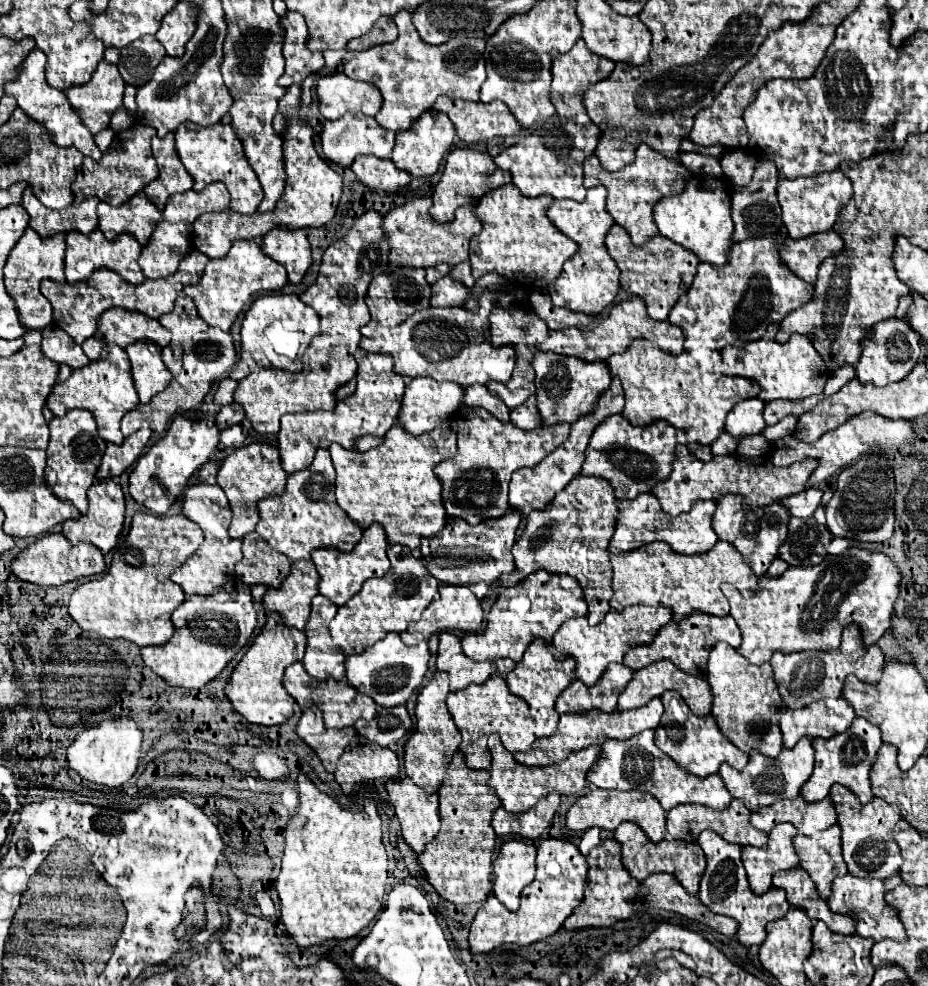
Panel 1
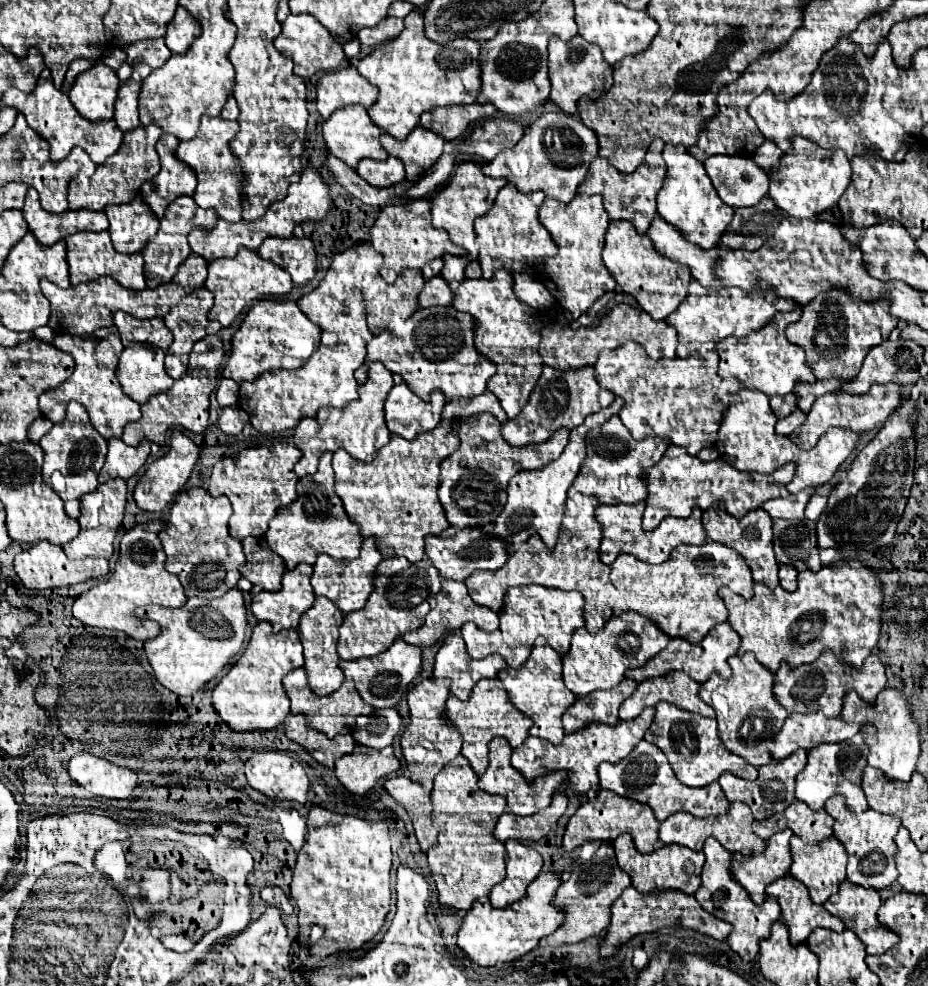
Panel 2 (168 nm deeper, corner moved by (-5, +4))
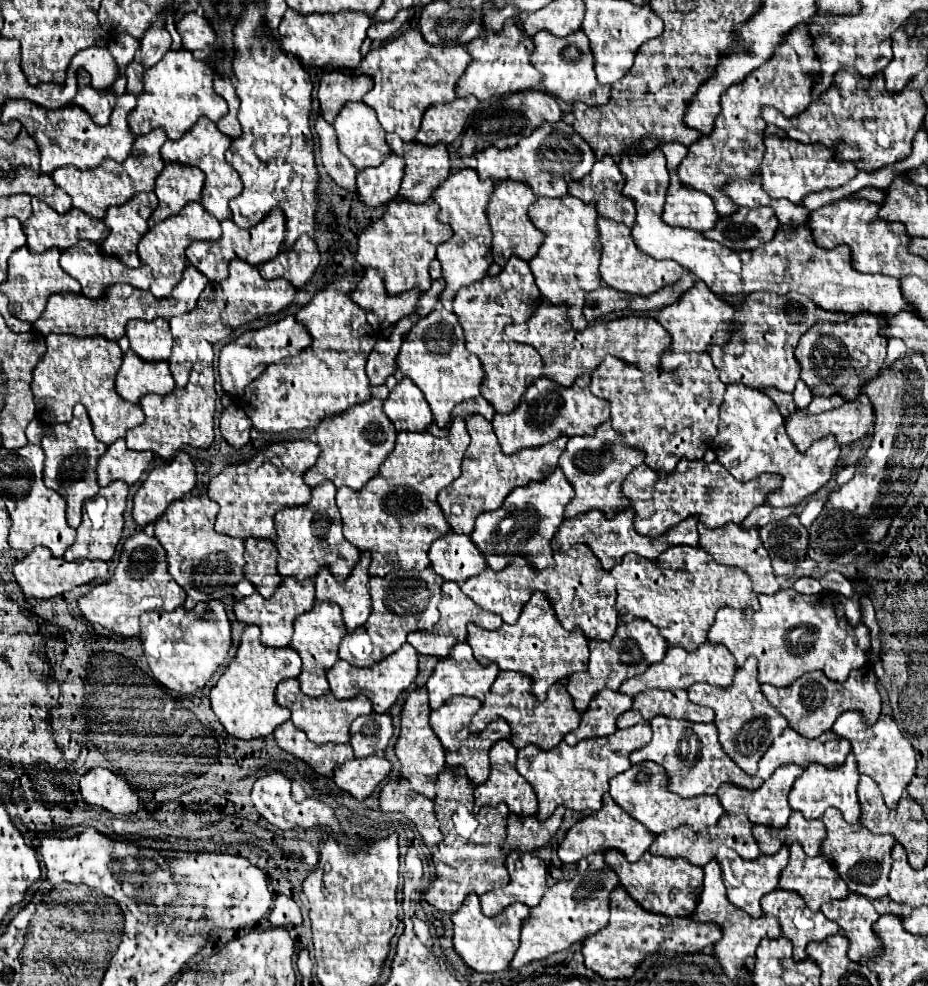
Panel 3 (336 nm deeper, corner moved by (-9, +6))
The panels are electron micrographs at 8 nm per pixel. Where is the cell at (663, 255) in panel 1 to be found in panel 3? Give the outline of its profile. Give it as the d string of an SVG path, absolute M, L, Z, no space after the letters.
M597 218L597 228L599 228L599 240L601 240L601 264L599 264L599 274L601 280L621 292L631 292L631 294L641 294L649 296L665 286L675 284L681 274L685 272L683 266L679 266L673 260L655 260L637 250L631 238L631 230L625 224L611 222L609 218Z

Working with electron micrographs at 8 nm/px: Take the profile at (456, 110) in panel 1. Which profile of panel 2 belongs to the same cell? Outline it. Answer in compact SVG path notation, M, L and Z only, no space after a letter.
M457 104L453 108L433 108L421 116L421 126L441 134L445 140L455 140L467 134L473 122L497 116L493 104Z

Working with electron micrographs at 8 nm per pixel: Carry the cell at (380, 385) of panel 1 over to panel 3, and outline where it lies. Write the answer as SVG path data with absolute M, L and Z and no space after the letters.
M373 386L371 398L365 404L357 404L349 408L345 414L335 418L325 418L317 428L317 444L321 446L321 456L317 464L307 470L305 484L319 486L323 482L333 482L337 488L349 486L353 490L361 490L379 470L387 454L395 446L395 428L391 420L383 412L383 402L389 396L387 386Z

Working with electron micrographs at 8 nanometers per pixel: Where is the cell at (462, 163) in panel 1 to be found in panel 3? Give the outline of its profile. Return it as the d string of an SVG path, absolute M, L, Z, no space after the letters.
M463 168L451 174L437 190L433 192L433 200L439 204L439 222L447 222L453 228L453 238L437 248L437 260L443 268L443 278L447 282L445 292L439 296L441 300L453 300L459 288L469 286L487 276L489 266L493 264L491 250L491 230L487 222L487 202L493 192L491 180L479 180L475 170Z

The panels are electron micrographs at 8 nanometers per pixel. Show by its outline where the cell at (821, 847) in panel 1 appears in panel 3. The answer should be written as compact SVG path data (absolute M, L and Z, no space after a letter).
M793 844L789 850L791 850L789 862L787 862L787 866L783 868L781 878L779 878L779 888L781 888L781 890L797 892L811 910L819 910L821 904L833 902L833 900L839 900L839 898L845 898L845 894L849 894L847 884L839 878L837 870L831 866L831 862L829 862L823 854L811 858L811 856L807 856L807 854L803 852L803 848L801 848L799 844Z

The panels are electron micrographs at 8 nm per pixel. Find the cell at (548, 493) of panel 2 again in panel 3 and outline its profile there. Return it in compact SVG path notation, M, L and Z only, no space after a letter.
M557 468L543 482L531 482L529 486L513 490L499 510L481 514L481 518L477 518L471 540L481 550L481 554L485 554L487 568L503 570L505 566L509 566L509 556L525 556L537 570L555 566L551 540L563 522L563 510L571 502L571 498L573 486Z

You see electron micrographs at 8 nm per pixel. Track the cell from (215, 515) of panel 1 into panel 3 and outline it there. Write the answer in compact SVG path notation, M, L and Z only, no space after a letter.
M191 496L173 502L155 524L155 538L167 552L169 574L187 592L183 608L191 610L197 602L223 600L233 594L237 582L243 580L245 546L239 538L229 538L213 530L219 506L209 496Z

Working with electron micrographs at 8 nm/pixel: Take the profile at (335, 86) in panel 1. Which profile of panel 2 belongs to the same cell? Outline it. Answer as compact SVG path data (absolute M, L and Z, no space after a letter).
M347 66L321 76L317 84L317 110L323 118L329 118L331 112L361 104L371 108L377 102L377 88L369 84L357 68Z

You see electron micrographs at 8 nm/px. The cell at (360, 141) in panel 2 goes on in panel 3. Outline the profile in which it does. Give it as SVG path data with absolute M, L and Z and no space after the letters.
M347 102L333 124L341 152L362 170L369 166L378 166L369 161L369 148L375 150L375 158L389 156L389 146L385 142L385 130L377 122L377 116L363 102Z

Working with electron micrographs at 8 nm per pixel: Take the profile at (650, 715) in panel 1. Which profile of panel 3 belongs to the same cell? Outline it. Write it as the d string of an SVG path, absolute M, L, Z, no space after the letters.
M639 722L633 728L617 730L609 738L591 738L585 742L579 742L577 746L569 746L565 742L557 744L553 750L539 750L537 746L525 746L517 754L517 770L519 774L533 786L539 810L537 818L543 822L547 820L557 806L565 806L573 812L583 810L599 810L601 798L609 790L609 780L617 776L619 772L625 772L631 768L629 754L635 748L645 746L651 740L651 726L649 722Z

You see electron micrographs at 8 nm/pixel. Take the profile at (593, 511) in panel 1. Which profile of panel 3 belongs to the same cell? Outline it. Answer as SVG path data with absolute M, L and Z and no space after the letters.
M573 546L567 554L557 554L557 566L547 570L533 570L527 562L527 558L517 556L505 570L493 572L485 570L483 574L477 574L477 578L469 578L463 582L463 594L469 596L477 606L491 610L503 618L503 622L513 624L519 618L519 612L523 604L529 600L531 592L541 590L547 600L551 602L557 620L565 630L581 630L589 640L607 642L613 638L619 618L615 610L615 582L613 576L603 570L601 562L595 558L595 554L589 550L589 546Z

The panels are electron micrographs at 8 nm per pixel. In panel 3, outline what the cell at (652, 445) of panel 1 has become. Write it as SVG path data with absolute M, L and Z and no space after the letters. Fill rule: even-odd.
M609 422L599 426L597 432L591 436L569 438L567 448L563 450L559 464L557 464L575 490L575 498L565 508L565 518L575 518L577 514L587 514L589 510L601 510L607 516L613 516L617 510L619 512L625 510L629 506L629 502L621 494L621 484L635 466L643 464L643 458L645 458L645 454L641 454L639 450L633 450L633 448L627 448L621 442L621 436L611 428ZM605 450L607 450L607 456L605 456ZM609 456L611 456L611 460L609 460ZM603 458L607 458L605 468L603 468Z

